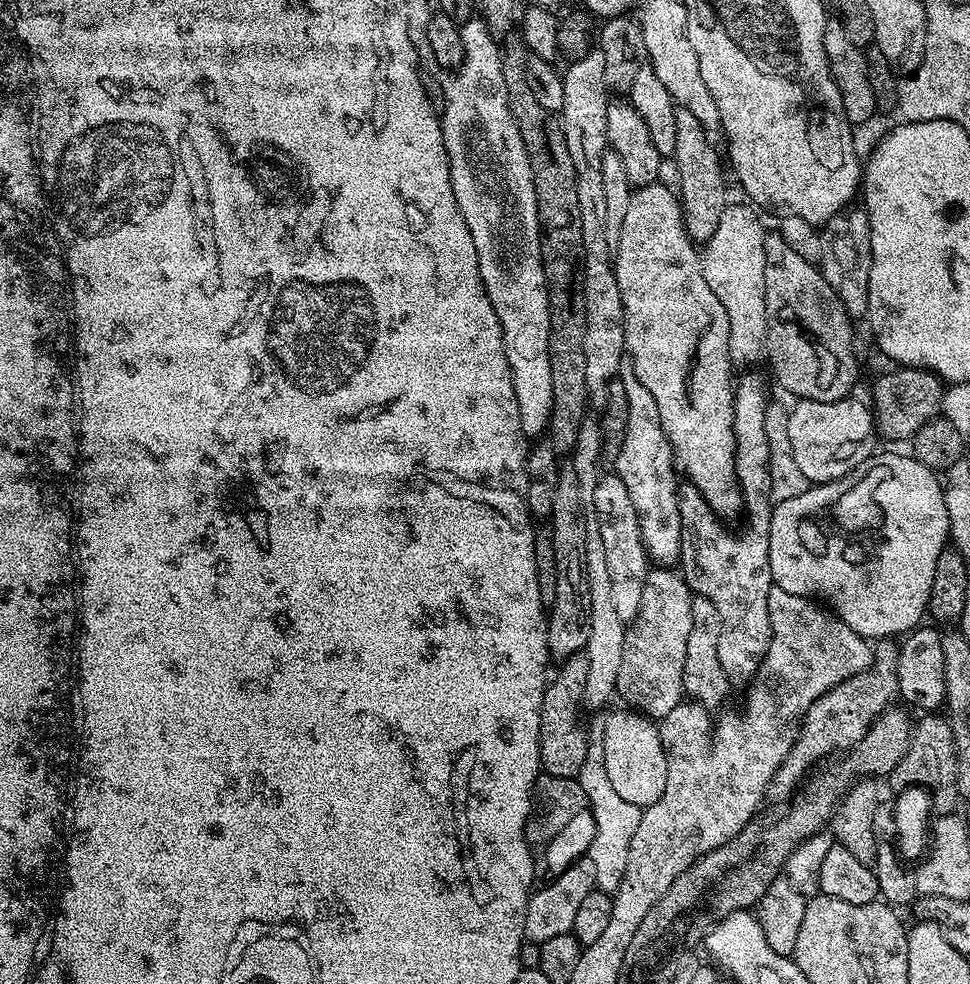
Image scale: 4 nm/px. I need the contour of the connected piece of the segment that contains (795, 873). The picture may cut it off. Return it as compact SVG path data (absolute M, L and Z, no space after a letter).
M828 830L815 832L802 841L788 856L783 870L774 878L774 882L770 882L766 894L760 899L754 915L760 921L762 934L766 934L766 942L774 949L774 954L792 955L794 942L798 942L798 929L802 927L806 906L820 892L822 862L833 843L834 837Z

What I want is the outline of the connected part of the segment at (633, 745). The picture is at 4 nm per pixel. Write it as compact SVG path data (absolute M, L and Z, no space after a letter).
M621 708L606 720L600 745L611 789L624 802L648 807L658 800L666 788L666 756L662 750L657 723L635 709Z

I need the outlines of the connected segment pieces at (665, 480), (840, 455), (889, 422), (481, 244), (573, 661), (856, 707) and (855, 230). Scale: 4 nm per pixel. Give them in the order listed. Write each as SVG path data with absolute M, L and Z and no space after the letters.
M631 359L620 361L618 379L624 383L628 413L614 472L630 490L630 502L634 502L634 510L638 514L642 542L648 551L649 561L656 566L672 566L679 561L682 542L678 469L672 458L672 447L668 444L662 422L658 418L658 402L654 402L650 390L638 382Z
M845 398L834 402L797 399L788 416L788 448L796 468L813 485L842 478L873 455L874 412L867 404Z
M897 367L881 373L872 392L876 409L877 433L888 440L911 439L928 420L935 419L943 407L944 384L938 375L922 368Z
M479 18L461 24L460 37L464 43L464 61L460 68L443 77L444 106L440 116L440 129L450 162L454 198L458 202L462 218L466 218L470 238L474 238L474 250L478 250L478 270L482 274L484 289L502 326L502 342L514 382L514 394L518 398L522 430L525 437L532 438L547 429L548 418L552 413L548 353L550 310L544 263L540 253L540 219L534 194L534 178L520 128L510 114L506 82L502 78L502 48L497 37L492 35L486 22Z
M575 652L559 667L547 681L540 707L540 766L549 776L576 778L582 770L582 762L586 762L590 743L590 737L580 725L580 708L584 704L586 678L590 671L588 652Z
M891 639L881 640L875 645L872 665L868 671L859 672L834 686L822 698L818 698L808 708L808 713L800 722L800 730L790 754L778 766L767 795L784 802L797 791L798 785L819 765L837 754L843 754L854 747L870 730L880 715L897 703L900 687L898 686L898 656L900 649Z
M852 206L839 212L837 216L828 220L823 237L822 258L818 265L820 273L826 278L826 282L830 282L830 286L834 286L834 294L838 294L849 317L867 317L870 262L872 261L868 213L860 206Z

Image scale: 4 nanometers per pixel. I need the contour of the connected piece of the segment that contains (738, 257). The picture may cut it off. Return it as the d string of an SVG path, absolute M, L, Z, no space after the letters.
M724 209L718 222L718 230L702 248L704 277L710 290L718 294L722 306L726 306L730 318L730 342L733 361L761 359L768 339L768 319L766 318L766 228L756 221L753 209Z

